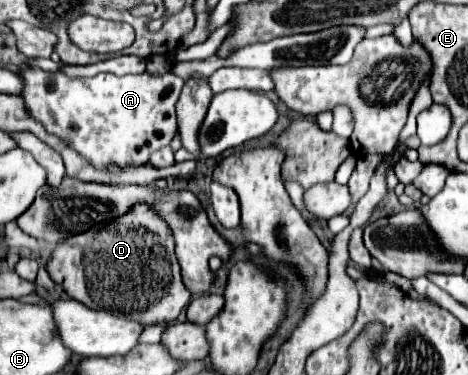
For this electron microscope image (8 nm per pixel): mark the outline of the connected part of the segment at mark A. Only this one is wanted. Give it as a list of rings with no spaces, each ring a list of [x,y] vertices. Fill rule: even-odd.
[[[22,66],[20,78],[24,84],[22,100],[28,114],[36,122],[40,122],[48,134],[62,140],[66,146],[76,150],[82,158],[88,158],[88,162],[96,170],[106,172],[110,170],[110,166],[118,166],[118,168],[144,166],[150,154],[154,150],[160,150],[162,146],[168,146],[178,132],[174,110],[184,80],[174,76],[172,72],[166,72],[162,76],[152,76],[144,72],[144,74],[128,74],[128,76],[98,74],[94,78],[68,78],[62,72],[44,72],[38,66]]]

